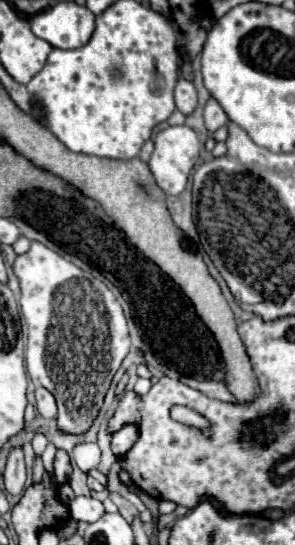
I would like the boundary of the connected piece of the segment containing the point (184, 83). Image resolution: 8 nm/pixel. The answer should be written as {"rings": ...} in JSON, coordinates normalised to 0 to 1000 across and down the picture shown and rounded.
{"rings":[[[610,143],[603,154],[597,154],[597,165],[590,165],[590,176],[597,176],[597,198],[617,209],[658,206],[671,183],[664,183],[664,161],[658,161],[658,154],[644,147]]]}

